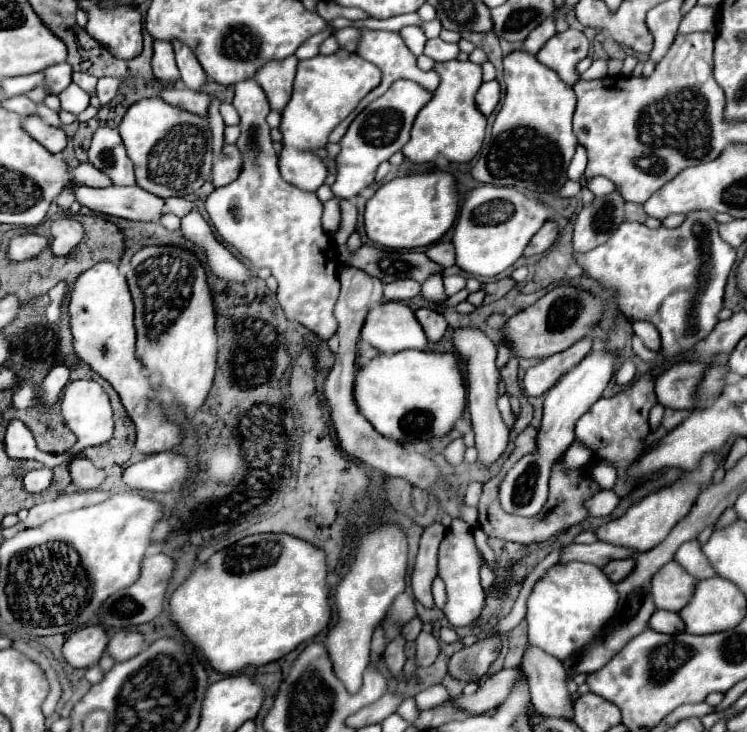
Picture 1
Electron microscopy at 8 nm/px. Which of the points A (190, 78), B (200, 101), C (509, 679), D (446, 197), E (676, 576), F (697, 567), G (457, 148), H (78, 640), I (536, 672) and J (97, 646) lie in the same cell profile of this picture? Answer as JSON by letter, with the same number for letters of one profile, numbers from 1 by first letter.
{"A":1,"B":2,"C":3,"D":4,"E":5,"F":6,"G":7,"H":8,"I":9,"J":8}

